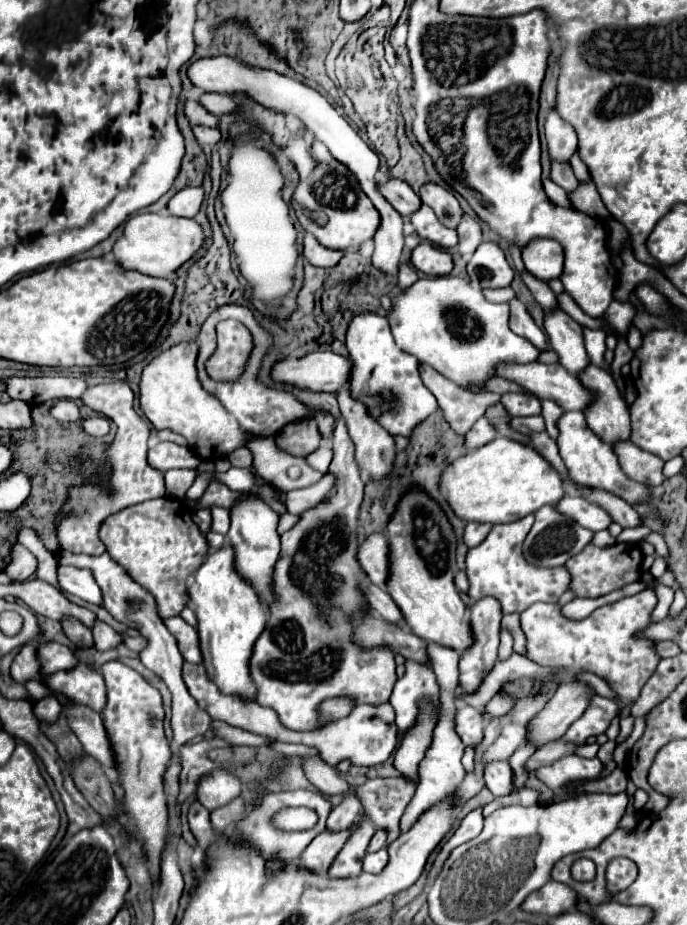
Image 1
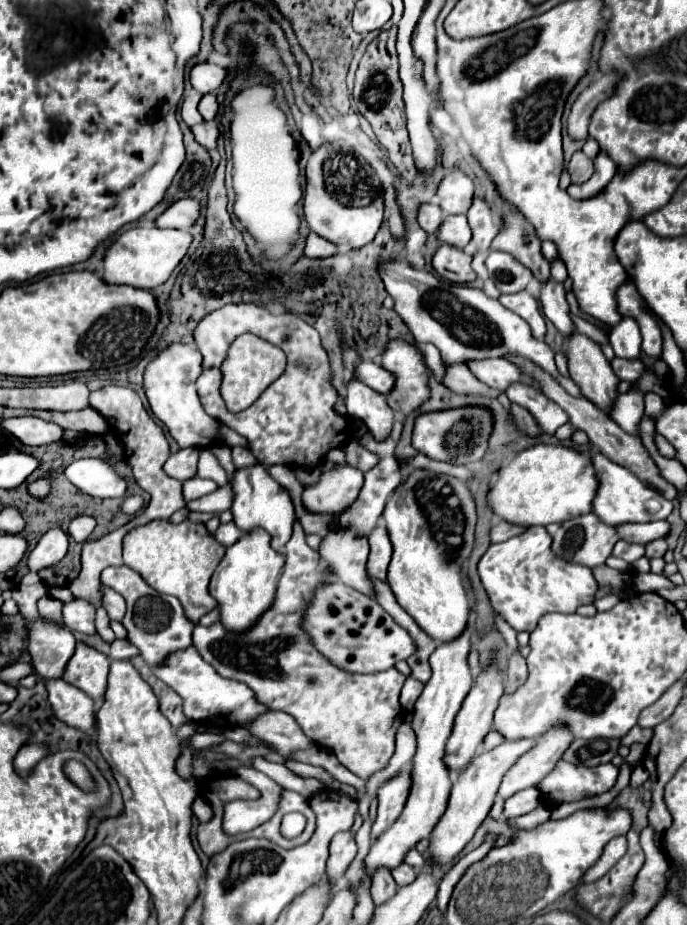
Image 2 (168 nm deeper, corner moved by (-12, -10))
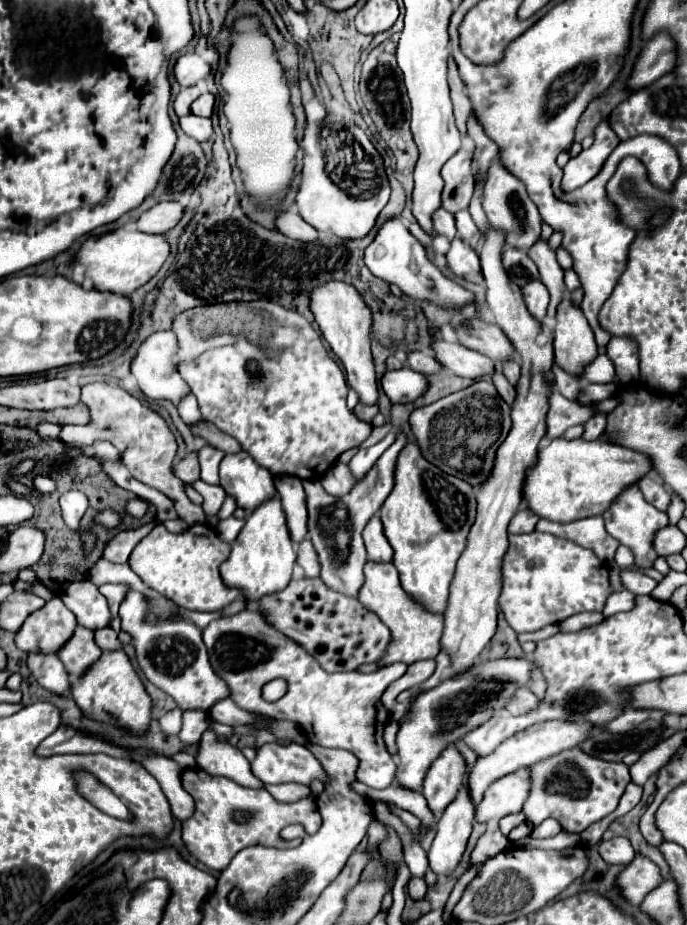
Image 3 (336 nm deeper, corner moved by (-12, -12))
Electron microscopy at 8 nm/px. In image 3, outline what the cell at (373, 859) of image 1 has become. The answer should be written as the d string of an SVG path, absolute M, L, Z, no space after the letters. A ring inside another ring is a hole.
M410 876L408 886L406 886L406 890L412 898L422 898L426 894L426 888L428 888L428 884L422 878L416 878L416 876Z

